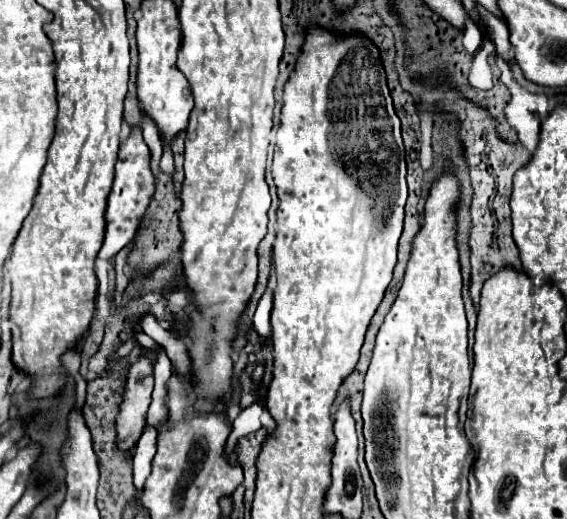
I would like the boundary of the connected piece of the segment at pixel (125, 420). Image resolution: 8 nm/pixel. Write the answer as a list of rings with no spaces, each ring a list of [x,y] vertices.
[[[139,359],[131,365],[127,375],[127,389],[123,395],[121,411],[117,415],[117,439],[119,449],[129,451],[141,437],[147,421],[147,407],[153,391],[153,367],[149,359]]]

